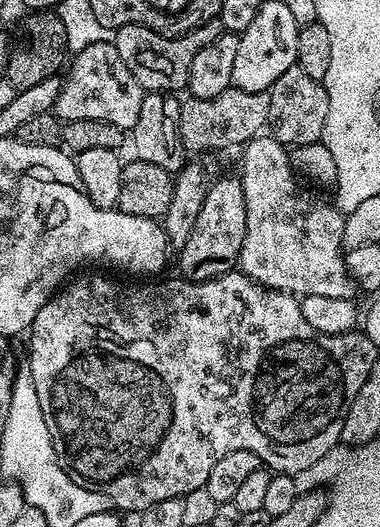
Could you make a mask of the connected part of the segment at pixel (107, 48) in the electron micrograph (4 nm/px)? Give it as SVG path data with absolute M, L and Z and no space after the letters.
M113 40L92 43L92 47L84 47L73 54L72 60L70 70L68 65L62 77L60 95L52 110L54 116L63 123L76 119L96 119L124 131L134 129L144 90L136 75L124 67L124 59L120 59L120 51L116 51Z

